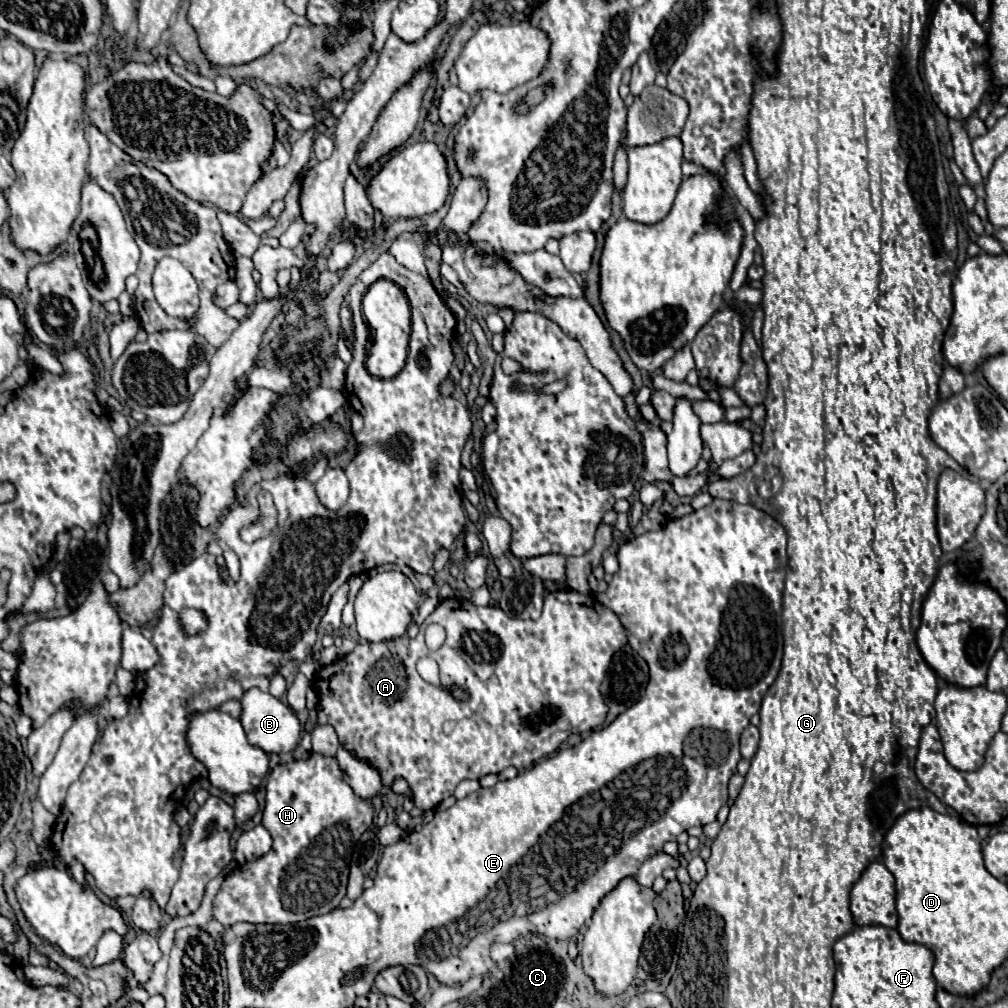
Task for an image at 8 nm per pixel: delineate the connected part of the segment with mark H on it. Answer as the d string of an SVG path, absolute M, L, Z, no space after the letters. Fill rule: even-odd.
M312 752L304 760L288 760L278 764L266 784L266 808L262 826L270 832L274 844L268 854L250 862L244 868L228 874L214 898L214 918L224 926L232 926L238 922L250 924L294 924L308 920L312 916L322 916L340 906L340 900L346 896L346 884L350 874L352 848L360 840L360 836L374 822L374 806L370 800L360 800L344 784L344 776L340 776L340 766L334 756L320 756Z

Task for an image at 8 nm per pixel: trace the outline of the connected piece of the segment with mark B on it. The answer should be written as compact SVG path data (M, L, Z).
M258 688L248 690L240 702L242 702L240 722L246 730L246 736L248 736L250 744L262 748L264 752L276 752L276 754L294 752L298 748L302 726L300 726L300 720L296 716L296 712L290 706L282 704L280 700L276 700L268 692L260 692Z

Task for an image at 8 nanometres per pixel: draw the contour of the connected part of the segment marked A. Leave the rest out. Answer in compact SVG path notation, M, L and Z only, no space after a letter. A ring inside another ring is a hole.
M556 590L552 592L546 600L544 600L544 610L540 614L538 620L516 620L516 618L508 618L500 608L492 608L492 606L486 606L486 608L480 608L480 606L474 606L470 600L466 598L448 598L448 600L442 600L436 610L426 618L426 622L420 626L420 632L416 636L416 640L406 640L406 650L402 652L396 652L394 650L394 644L392 642L384 642L384 644L358 644L354 648L352 654L346 654L342 656L338 662L330 664L330 666L324 666L316 678L314 678L314 688L316 692L320 692L320 702L318 702L318 724L332 724L336 728L336 734L338 738L346 744L346 748L362 758L362 760L368 760L372 762L380 774L382 774L382 782L384 782L384 788L382 788L382 794L386 794L388 786L392 786L392 782L396 778L404 778L414 794L414 804L416 808L420 810L432 810L436 808L444 798L452 796L454 788L462 782L462 780L480 780L488 774L500 774L504 768L508 766L514 766L516 770L530 770L534 766L536 760L540 760L542 756L548 756L552 752L558 750L558 746L574 732L586 732L586 730L596 730L604 724L606 720L606 714L608 714L608 706L600 694L600 684L608 672L608 666L610 666L610 660L612 656L628 644L628 630L624 628L624 624L620 624L620 618L606 606L602 606L592 594L580 594L580 592L572 592L572 590ZM432 622L438 622L444 626L446 630L446 642L442 644L440 650L432 652L426 648L424 644L424 630L428 624ZM422 656L430 656L438 662L440 666L440 682L442 682L442 688L438 686L432 686L428 682L424 682L420 678L420 674L416 672L416 660L422 658ZM446 686L458 686L462 690L466 690L468 698L466 702L458 702L458 698L454 698Z

